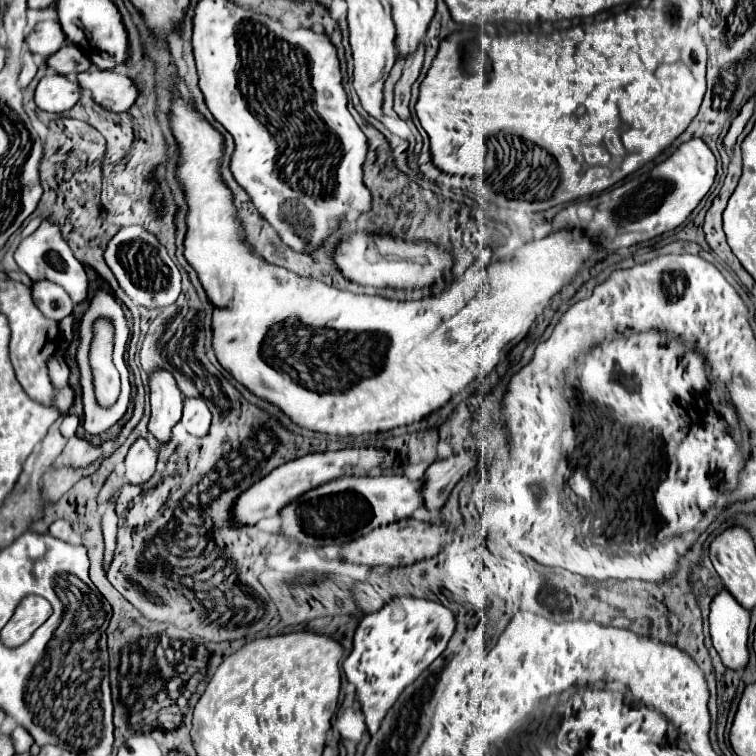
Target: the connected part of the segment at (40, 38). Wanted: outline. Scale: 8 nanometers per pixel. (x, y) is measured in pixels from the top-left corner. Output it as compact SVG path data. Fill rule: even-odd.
M48 19L48 21L40 21L28 35L28 49L32 53L42 55L44 59L48 59L50 55L54 55L62 45L66 43L66 35L62 35L62 27L58 27L58 19Z

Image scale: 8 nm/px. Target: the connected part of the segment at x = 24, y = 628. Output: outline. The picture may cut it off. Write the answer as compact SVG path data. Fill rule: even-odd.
M38 595L24 597L2 629L2 643L6 647L18 647L20 643L26 643L50 615L52 607L46 599Z

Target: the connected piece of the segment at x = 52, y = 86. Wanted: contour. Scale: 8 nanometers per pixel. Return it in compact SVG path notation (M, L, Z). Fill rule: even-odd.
M48 71L38 83L34 99L42 111L64 113L64 111L70 111L78 103L80 93L82 89L78 87L76 81L56 71Z

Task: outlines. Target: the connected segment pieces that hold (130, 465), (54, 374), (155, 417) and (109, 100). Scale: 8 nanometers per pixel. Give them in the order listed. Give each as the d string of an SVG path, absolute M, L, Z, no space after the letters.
M136 439L136 443L130 447L126 455L126 479L128 483L144 483L148 481L154 471L156 471L156 461L158 461L158 451L146 441L146 439Z
M53 356L48 361L47 367L54 389L60 391L62 387L66 387L70 374L67 364L64 361L59 361Z
M154 369L150 373L150 403L152 417L148 429L160 443L166 443L172 427L182 417L182 391L170 371Z
M90 69L78 75L78 83L82 89L90 89L94 101L112 113L128 113L140 95L132 79L114 71Z

